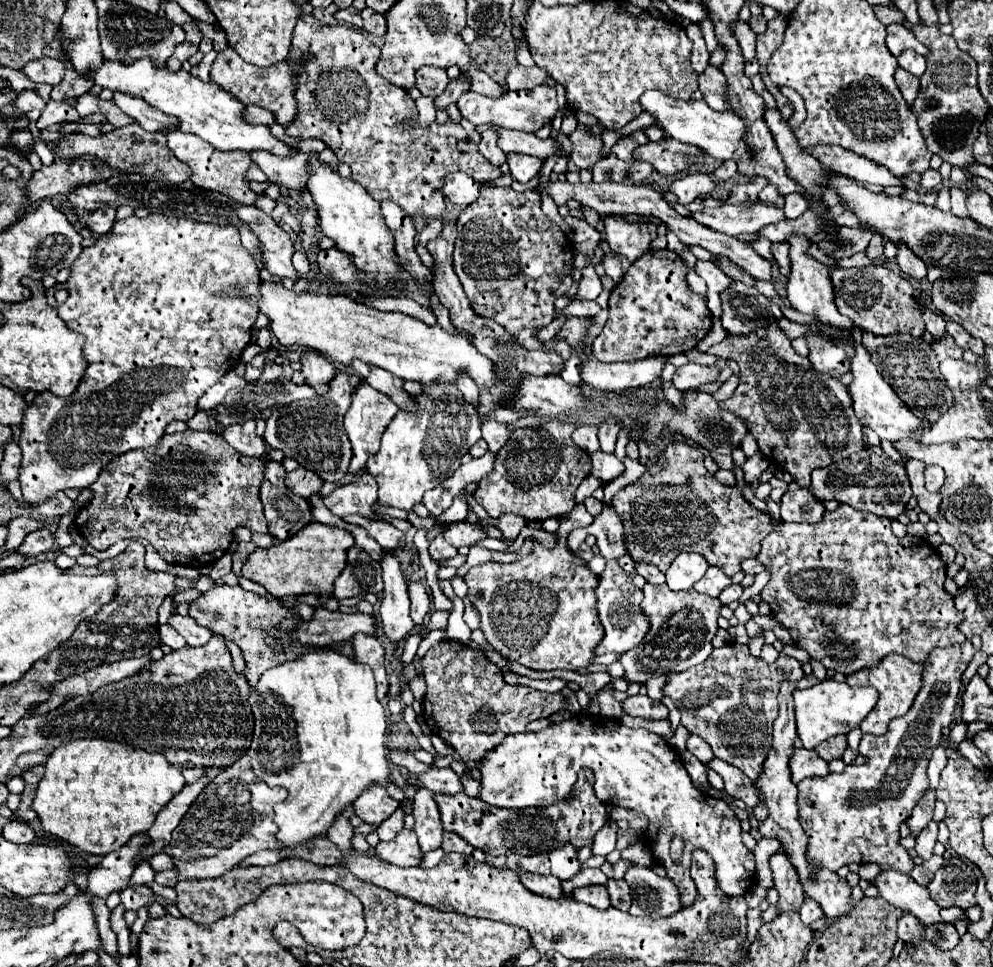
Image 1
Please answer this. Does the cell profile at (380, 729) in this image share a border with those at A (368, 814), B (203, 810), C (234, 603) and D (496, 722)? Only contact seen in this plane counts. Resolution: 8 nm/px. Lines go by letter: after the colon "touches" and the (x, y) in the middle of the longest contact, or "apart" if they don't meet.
A: touches (384, 787)
B: touches (276, 804)
C: touches (278, 664)
D: apart

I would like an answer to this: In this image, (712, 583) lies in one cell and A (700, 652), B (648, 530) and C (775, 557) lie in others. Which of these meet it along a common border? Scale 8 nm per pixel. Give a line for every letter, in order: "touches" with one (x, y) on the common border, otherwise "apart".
A: touches (704, 593)
B: touches (720, 569)
C: apart

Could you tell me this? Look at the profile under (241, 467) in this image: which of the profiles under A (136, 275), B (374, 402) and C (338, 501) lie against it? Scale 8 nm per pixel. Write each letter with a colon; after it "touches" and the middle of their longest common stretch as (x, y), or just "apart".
A: touches (123, 453)
B: apart
C: apart

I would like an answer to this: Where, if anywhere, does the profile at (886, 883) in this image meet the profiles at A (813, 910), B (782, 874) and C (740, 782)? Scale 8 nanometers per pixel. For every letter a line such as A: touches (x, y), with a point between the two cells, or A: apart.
A: apart
B: apart
C: apart

